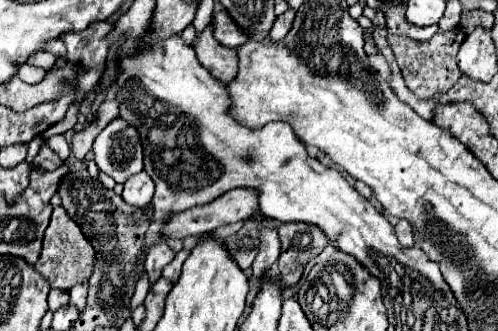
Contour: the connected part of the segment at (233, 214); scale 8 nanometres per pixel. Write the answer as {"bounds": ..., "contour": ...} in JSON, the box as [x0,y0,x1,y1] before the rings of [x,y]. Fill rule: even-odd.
{"bounds":[165,188,259,238],"contour":[[[233,188],[211,204],[189,208],[167,220],[165,236],[185,238],[199,236],[223,224],[233,224],[253,216],[259,210],[259,192],[255,188]]]}

